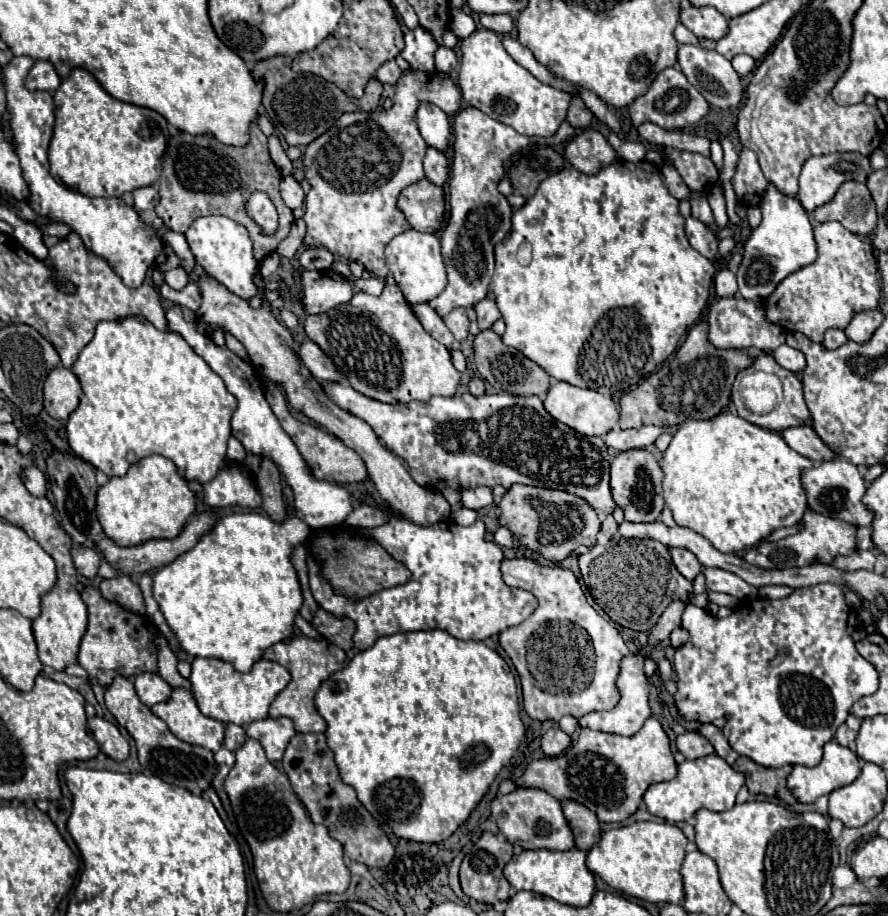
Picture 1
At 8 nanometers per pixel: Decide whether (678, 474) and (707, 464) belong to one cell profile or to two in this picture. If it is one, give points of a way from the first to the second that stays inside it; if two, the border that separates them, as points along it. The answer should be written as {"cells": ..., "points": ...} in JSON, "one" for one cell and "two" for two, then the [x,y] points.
{"cells":"one","points":[[682,469]]}

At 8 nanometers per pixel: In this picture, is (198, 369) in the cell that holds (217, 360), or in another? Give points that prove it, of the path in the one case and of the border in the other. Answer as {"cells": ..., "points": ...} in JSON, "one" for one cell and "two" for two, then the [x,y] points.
{"cells":"two","points":[[180,335],[192,347],[192,350],[197,355],[200,355],[206,361],[206,364],[220,376],[228,392],[234,396]]}

